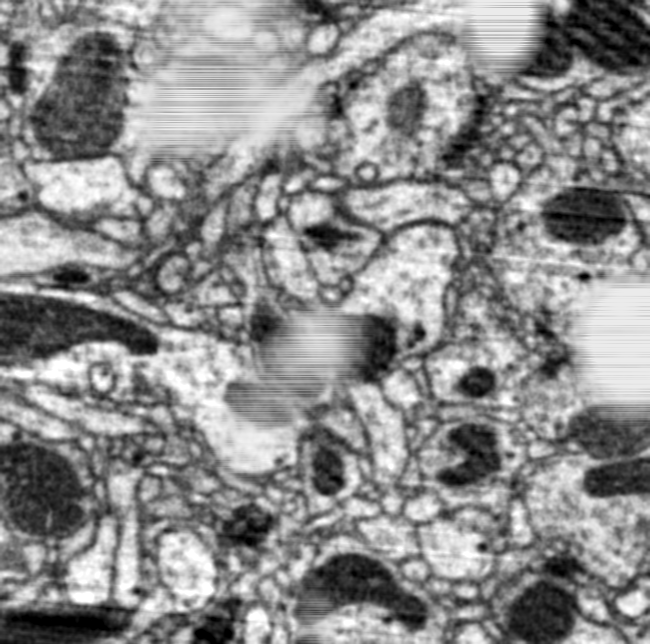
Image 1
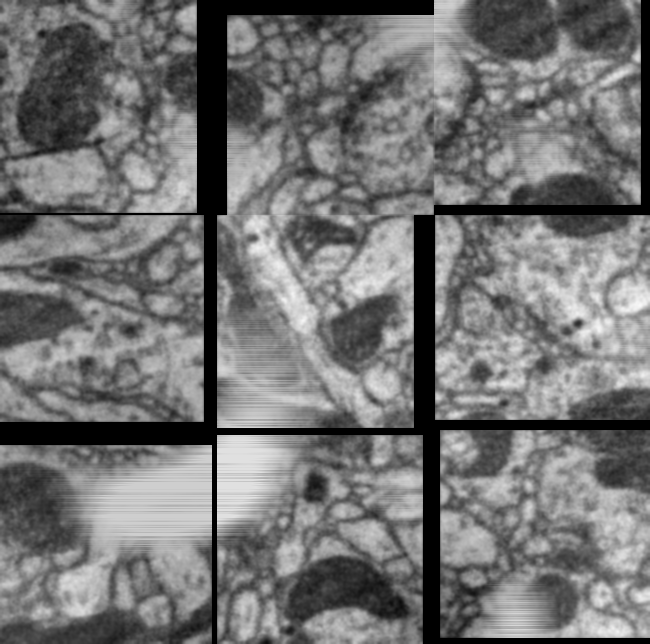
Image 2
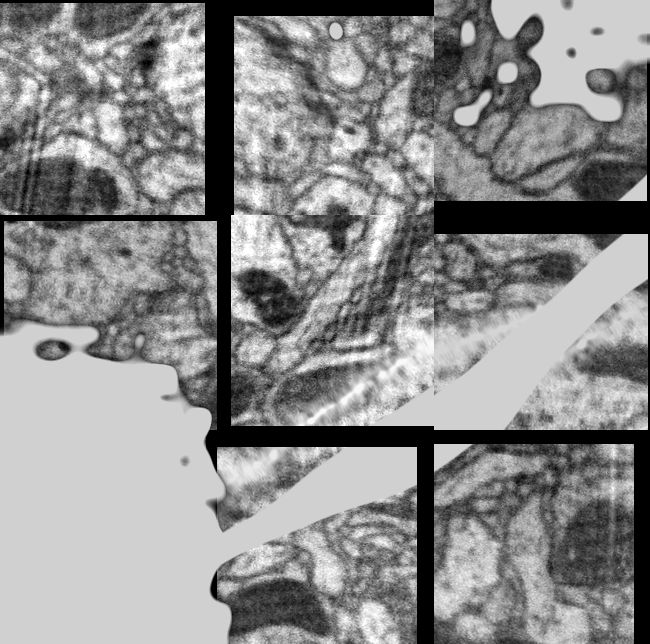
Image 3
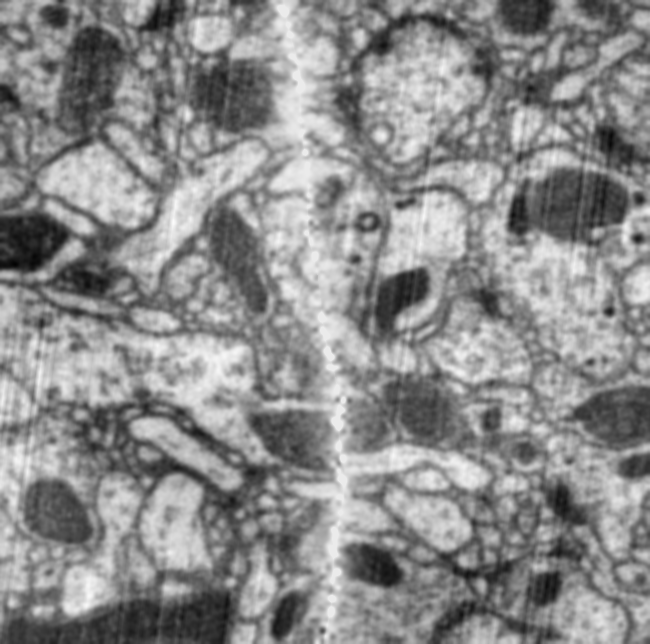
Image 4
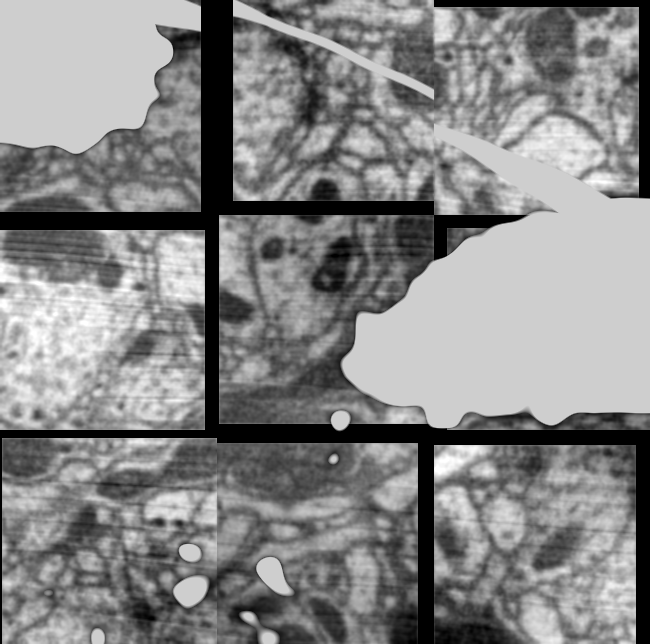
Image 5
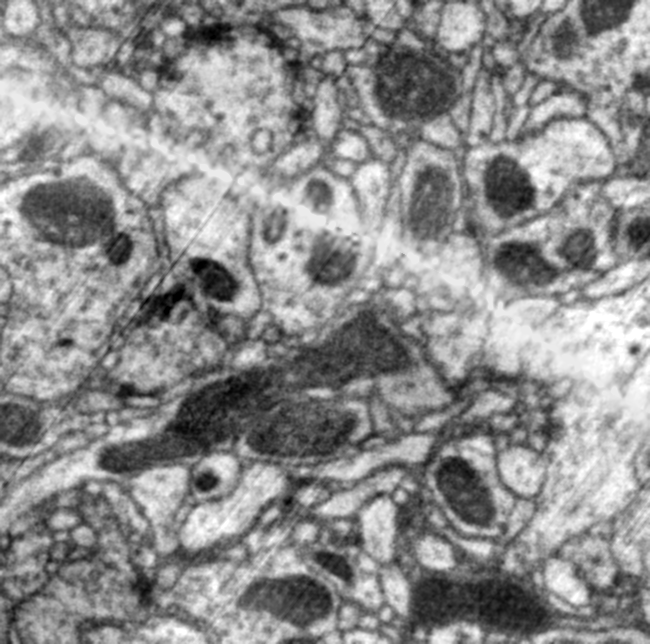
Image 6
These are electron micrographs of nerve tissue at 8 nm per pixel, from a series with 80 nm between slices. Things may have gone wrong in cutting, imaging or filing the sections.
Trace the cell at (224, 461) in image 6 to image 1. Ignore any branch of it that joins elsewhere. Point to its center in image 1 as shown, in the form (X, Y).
(424, 509)

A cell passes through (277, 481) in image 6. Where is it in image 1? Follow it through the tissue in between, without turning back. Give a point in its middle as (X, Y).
(456, 551)

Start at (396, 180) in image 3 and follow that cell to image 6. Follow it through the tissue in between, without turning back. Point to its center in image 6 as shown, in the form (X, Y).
(347, 145)

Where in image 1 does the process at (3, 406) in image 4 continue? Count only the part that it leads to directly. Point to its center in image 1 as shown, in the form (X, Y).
(27, 417)

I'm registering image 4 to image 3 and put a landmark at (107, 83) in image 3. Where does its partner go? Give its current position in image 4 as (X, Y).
(524, 92)

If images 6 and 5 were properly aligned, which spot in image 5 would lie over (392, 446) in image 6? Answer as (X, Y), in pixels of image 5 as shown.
(374, 482)

